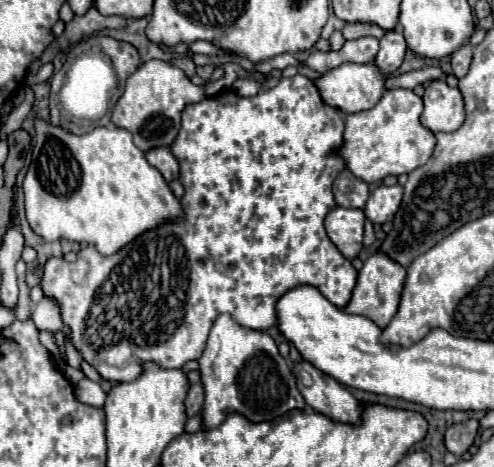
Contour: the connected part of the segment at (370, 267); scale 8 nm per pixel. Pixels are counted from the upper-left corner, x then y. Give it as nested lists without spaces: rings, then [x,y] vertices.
[[[374,252],[364,262],[364,266],[358,274],[358,284],[354,288],[352,300],[344,310],[350,312],[350,314],[366,316],[372,322],[376,322],[380,328],[386,328],[390,324],[392,316],[398,310],[400,294],[402,294],[402,288],[404,288],[404,278],[406,278],[406,268],[402,268],[400,264],[394,264],[394,260],[390,260],[390,256],[386,256],[384,252]]]

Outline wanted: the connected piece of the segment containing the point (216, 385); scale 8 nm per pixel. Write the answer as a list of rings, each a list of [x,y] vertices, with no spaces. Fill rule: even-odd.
[[[230,314],[216,318],[206,350],[200,356],[200,372],[206,392],[202,408],[206,428],[216,428],[232,412],[238,412],[252,422],[262,422],[306,406],[296,388],[296,378],[280,356],[276,342],[264,332],[242,328]]]

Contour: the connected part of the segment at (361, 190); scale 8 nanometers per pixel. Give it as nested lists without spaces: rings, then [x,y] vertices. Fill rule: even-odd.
[[[344,170],[334,180],[334,198],[342,208],[364,208],[370,188],[364,180],[358,180],[350,170]]]

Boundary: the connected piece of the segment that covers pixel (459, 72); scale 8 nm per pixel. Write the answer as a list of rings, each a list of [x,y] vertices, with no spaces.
[[[462,44],[462,48],[458,48],[458,52],[452,54],[452,72],[456,78],[464,78],[468,74],[472,62],[472,46],[470,44]]]

